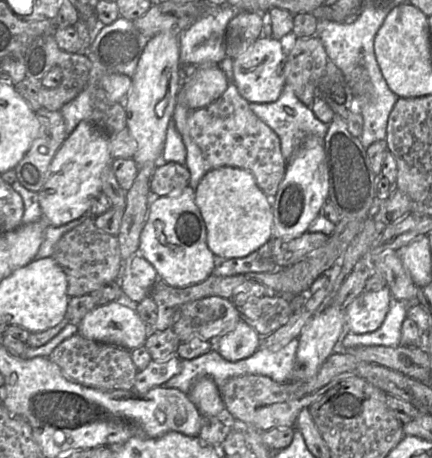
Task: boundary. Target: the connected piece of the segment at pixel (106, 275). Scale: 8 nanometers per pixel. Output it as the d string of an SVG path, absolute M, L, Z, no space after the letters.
M87 219L66 233L57 243L52 256L67 276L67 294L70 298L90 294L117 280L119 275L121 256L118 239L97 228L93 219Z

